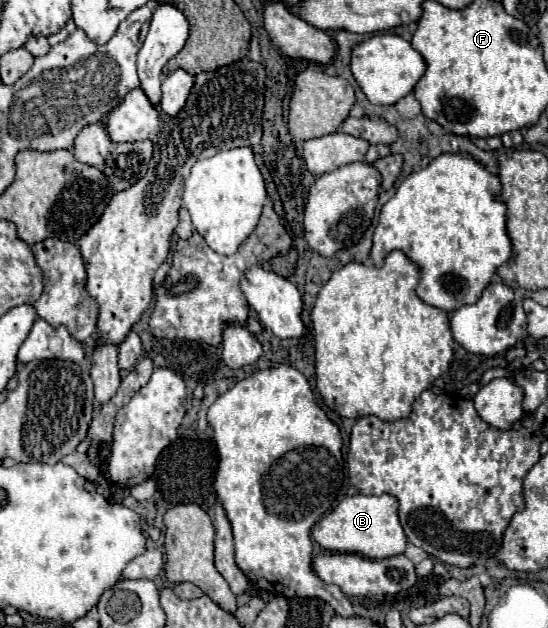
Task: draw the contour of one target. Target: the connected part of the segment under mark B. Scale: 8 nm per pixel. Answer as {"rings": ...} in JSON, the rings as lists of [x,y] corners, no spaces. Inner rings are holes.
{"rings":[[[390,494],[346,496],[312,528],[312,540],[332,552],[350,552],[374,560],[398,556],[406,550],[408,544],[408,538],[398,520],[398,500]]]}

